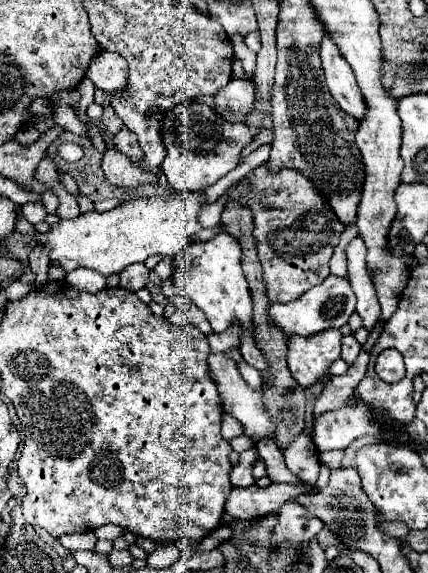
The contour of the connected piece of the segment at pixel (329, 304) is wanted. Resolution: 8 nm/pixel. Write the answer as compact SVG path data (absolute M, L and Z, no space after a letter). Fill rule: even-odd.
M329 276L319 286L313 286L301 298L287 304L273 304L269 308L269 322L277 326L285 338L291 336L313 336L329 328L341 328L347 324L349 316L355 312L355 294L349 286L347 278Z

